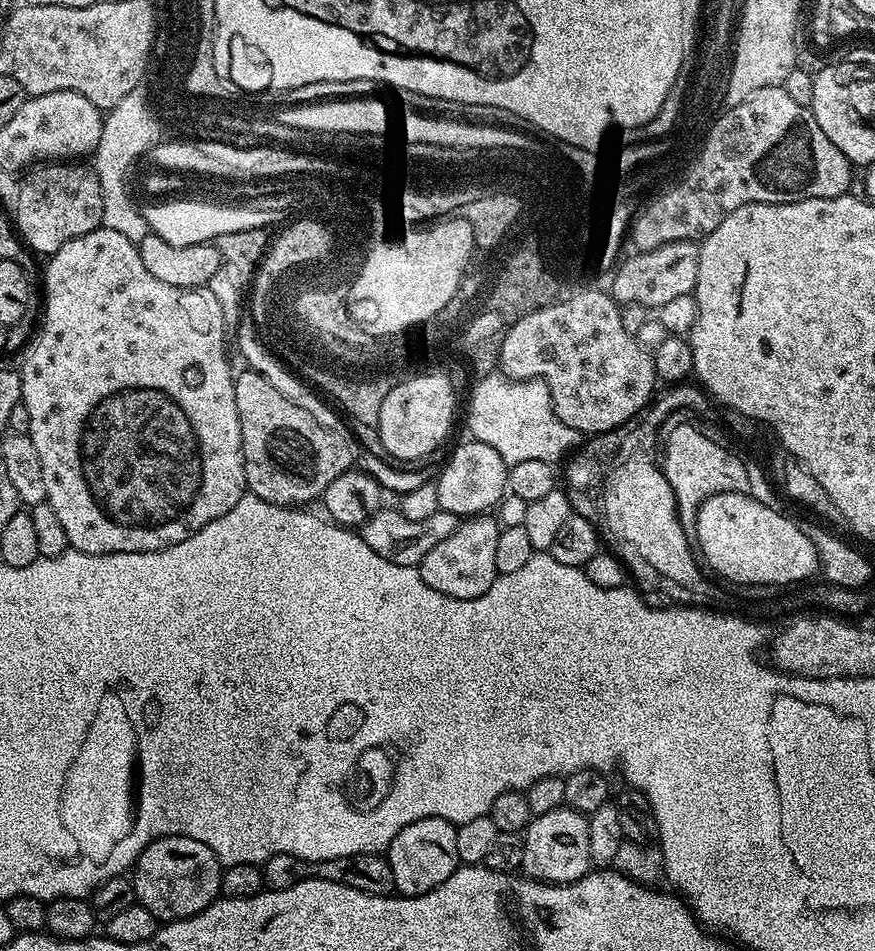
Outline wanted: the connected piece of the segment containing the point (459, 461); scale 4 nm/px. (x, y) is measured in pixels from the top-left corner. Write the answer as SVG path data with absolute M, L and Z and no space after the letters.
M466 440L453 452L435 481L441 511L470 518L489 511L490 507L497 507L507 491L507 469L508 465L492 446L479 440Z

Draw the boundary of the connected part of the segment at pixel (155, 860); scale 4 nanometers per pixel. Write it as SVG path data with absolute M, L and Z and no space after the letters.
M160 836L142 849L130 879L140 905L150 910L157 921L171 922L190 918L218 899L221 871L220 859L210 846L202 846L202 842L185 836Z

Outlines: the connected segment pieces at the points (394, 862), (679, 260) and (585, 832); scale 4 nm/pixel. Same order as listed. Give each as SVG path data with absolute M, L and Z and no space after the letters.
M422 818L418 822L410 822L398 834L394 834L394 842L386 850L386 859L390 870L394 870L396 892L401 896L421 896L446 882L450 874L454 874L460 864L458 858L457 825L442 818Z
M691 240L670 242L658 250L636 252L629 260L622 259L610 281L610 295L617 304L641 303L646 309L658 310L673 298L693 295L698 278L699 243Z
M570 807L555 808L550 814L533 816L532 821L522 833L524 845L522 846L522 872L529 880L541 880L543 884L569 884L581 880L588 875L593 867L590 858L590 830L588 829L588 816L576 812Z

